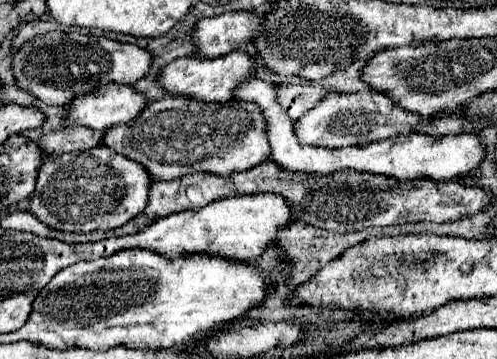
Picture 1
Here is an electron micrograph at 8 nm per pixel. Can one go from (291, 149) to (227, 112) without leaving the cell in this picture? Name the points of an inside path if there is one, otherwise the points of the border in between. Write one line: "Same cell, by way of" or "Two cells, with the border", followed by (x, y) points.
Two cells, with the border (231, 100), (234, 100), (235, 102), (251, 103), (259, 107), (262, 117), (265, 119), (265, 134), (267, 137), (267, 142), (270, 144), (269, 160)

